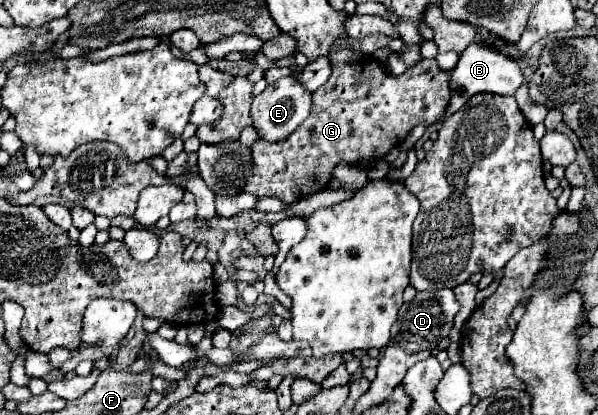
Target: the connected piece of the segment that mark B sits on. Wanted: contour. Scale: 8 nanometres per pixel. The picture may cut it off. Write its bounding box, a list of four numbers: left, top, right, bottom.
[444,42,524,118]

